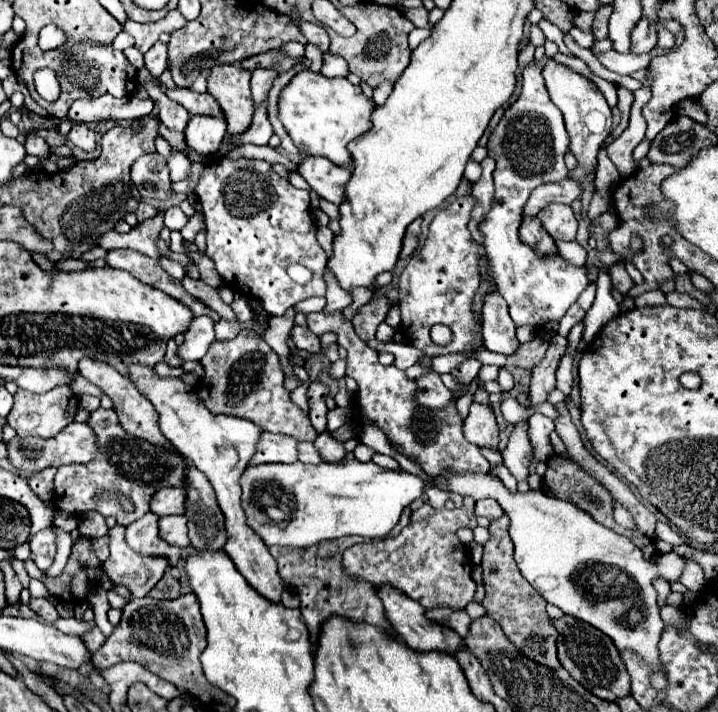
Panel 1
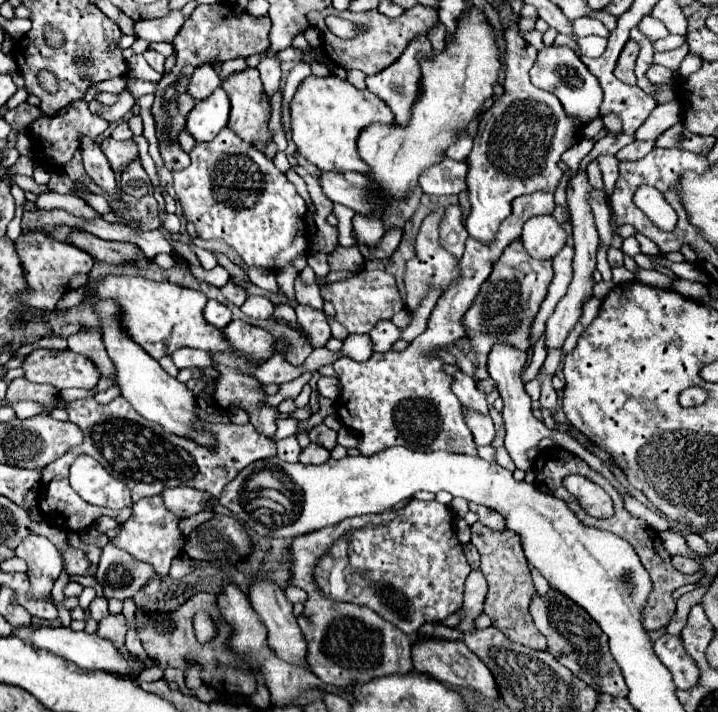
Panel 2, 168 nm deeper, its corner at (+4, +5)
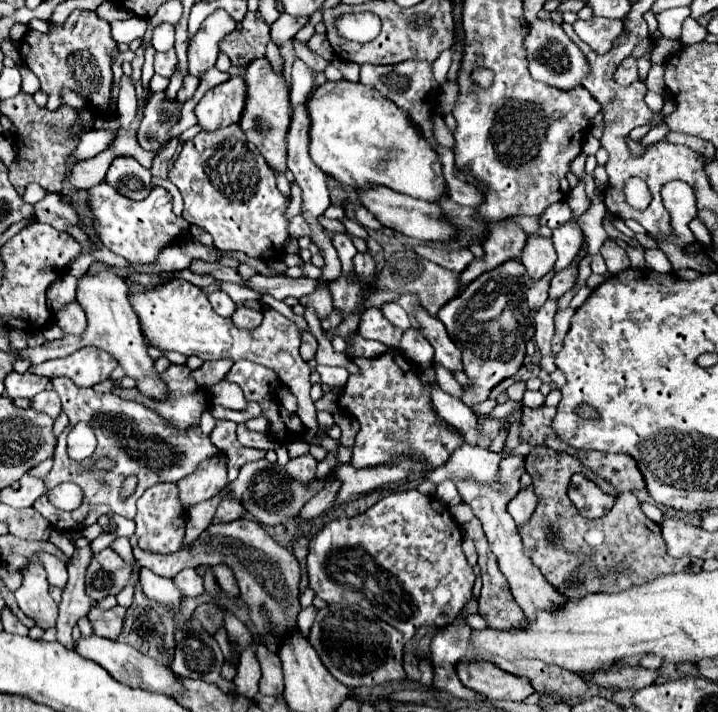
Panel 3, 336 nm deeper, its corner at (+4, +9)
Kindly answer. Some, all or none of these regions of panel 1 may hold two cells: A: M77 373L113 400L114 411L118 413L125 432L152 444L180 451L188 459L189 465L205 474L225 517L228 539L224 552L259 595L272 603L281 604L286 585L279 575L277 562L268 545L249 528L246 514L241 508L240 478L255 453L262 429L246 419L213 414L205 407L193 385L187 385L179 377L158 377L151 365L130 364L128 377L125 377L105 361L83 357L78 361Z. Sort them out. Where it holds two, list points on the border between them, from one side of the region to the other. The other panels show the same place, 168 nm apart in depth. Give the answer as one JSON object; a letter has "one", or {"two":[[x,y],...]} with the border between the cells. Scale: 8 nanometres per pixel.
{"A":{"two":[[128,377],[154,408],[158,428],[174,449]]}}

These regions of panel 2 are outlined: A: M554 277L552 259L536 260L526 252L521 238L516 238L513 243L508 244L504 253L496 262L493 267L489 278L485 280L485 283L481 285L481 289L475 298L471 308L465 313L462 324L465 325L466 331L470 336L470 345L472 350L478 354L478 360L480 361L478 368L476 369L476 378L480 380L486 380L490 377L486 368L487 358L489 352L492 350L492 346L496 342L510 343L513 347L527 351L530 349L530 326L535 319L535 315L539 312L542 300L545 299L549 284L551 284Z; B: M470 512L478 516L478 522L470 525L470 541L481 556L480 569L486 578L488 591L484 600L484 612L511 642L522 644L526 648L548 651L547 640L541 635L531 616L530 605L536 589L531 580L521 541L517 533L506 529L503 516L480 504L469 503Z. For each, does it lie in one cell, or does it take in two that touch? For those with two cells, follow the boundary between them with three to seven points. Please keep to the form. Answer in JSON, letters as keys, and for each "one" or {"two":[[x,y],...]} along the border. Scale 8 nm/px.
{"A":"one","B":{"two":[[478,521],[493,530],[506,530]]}}

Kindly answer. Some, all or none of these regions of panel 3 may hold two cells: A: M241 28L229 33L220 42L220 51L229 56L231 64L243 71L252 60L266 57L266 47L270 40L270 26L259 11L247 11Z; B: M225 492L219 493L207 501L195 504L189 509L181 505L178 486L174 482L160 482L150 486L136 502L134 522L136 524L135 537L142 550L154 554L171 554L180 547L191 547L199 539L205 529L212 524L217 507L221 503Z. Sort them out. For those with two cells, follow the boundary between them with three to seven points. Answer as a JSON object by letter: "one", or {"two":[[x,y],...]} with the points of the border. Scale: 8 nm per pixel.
{"A":"one","B":{"two":[[186,509],[184,533],[180,540],[181,545]]}}

